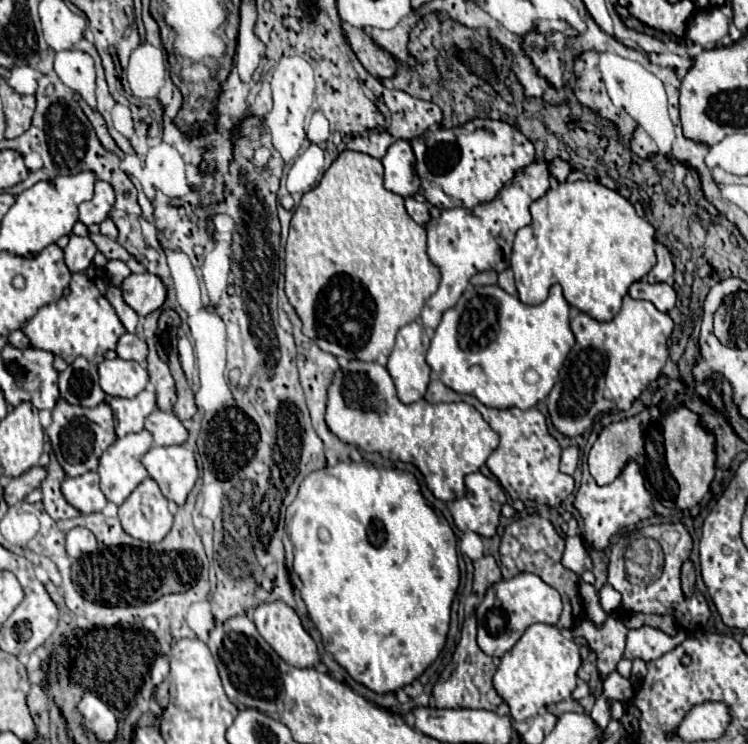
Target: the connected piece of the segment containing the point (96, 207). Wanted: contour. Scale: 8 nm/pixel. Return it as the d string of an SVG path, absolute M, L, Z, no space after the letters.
M96 181L94 197L80 205L80 221L84 225L102 223L114 205L114 189L106 181Z

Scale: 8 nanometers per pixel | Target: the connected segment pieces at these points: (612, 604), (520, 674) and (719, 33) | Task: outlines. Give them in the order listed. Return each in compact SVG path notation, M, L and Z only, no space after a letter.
M602 585L598 595L600 595L600 603L606 613L612 613L620 605L620 593L616 589L612 589L610 585Z
M536 623L530 625L520 641L500 659L494 675L494 689L508 703L514 721L526 721L542 707L564 701L576 687L576 671L580 667L580 649L572 639L566 639L558 627Z
M704 9L696 12L696 17L692 17L686 37L692 43L708 49L728 35L728 27L728 17L720 9Z

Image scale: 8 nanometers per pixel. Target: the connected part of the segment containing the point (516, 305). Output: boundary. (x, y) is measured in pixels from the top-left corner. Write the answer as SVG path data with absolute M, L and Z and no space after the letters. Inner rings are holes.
M500 285L468 287L456 307L444 313L426 353L426 363L446 387L456 393L474 393L486 407L530 409L548 397L574 345L568 313L570 305L560 285L552 285L548 299L536 307L522 305ZM528 371L531 376L526 381Z

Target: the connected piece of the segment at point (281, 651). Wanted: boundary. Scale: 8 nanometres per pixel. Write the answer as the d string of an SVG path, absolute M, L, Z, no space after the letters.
M272 601L272 603L262 603L254 611L254 625L258 633L266 639L266 643L288 663L294 667L306 667L306 669L316 669L320 665L320 655L314 639L306 633L302 627L300 617L292 607L288 607L282 601Z

